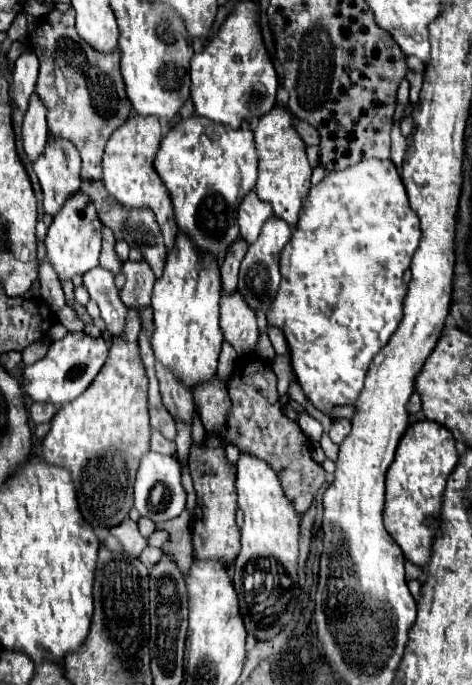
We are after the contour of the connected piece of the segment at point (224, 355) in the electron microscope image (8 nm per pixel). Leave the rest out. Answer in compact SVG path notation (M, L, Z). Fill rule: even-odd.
M224 341L222 353L220 353L220 361L218 361L218 379L220 379L222 383L226 383L226 381L230 379L230 373L234 371L236 357L238 357L238 355L234 353L234 347Z

